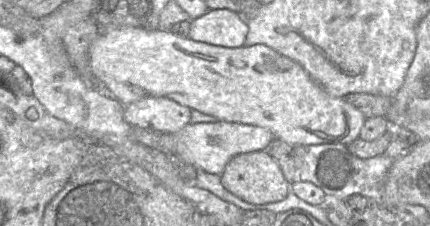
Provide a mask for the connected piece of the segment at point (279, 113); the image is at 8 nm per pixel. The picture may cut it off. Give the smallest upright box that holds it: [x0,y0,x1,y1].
[89,27,367,147]

